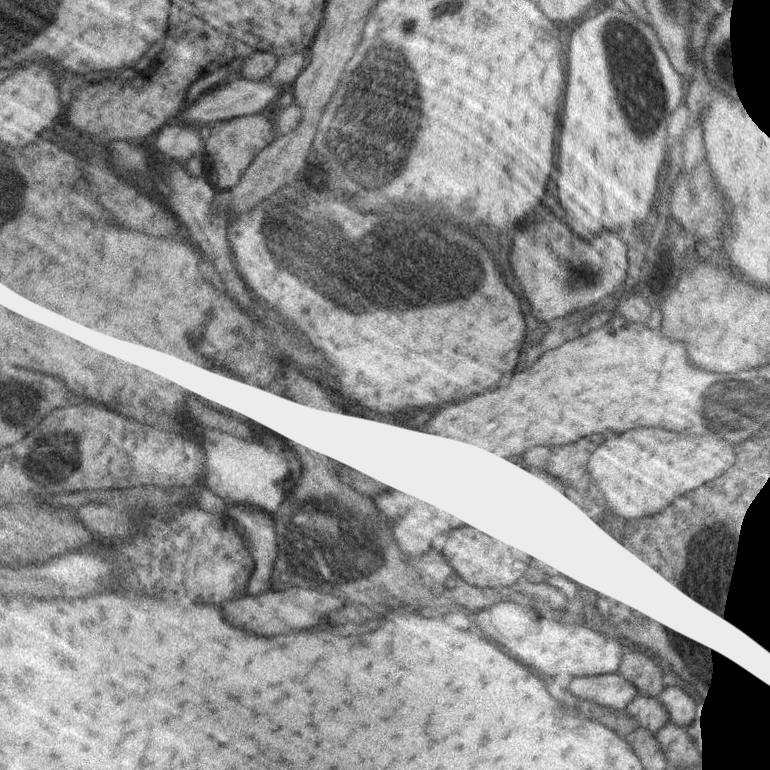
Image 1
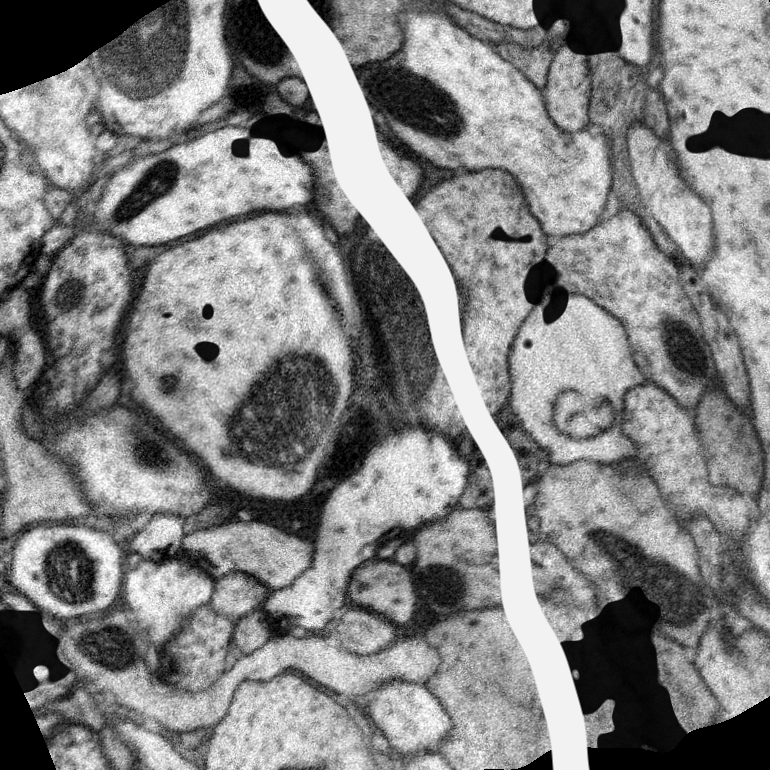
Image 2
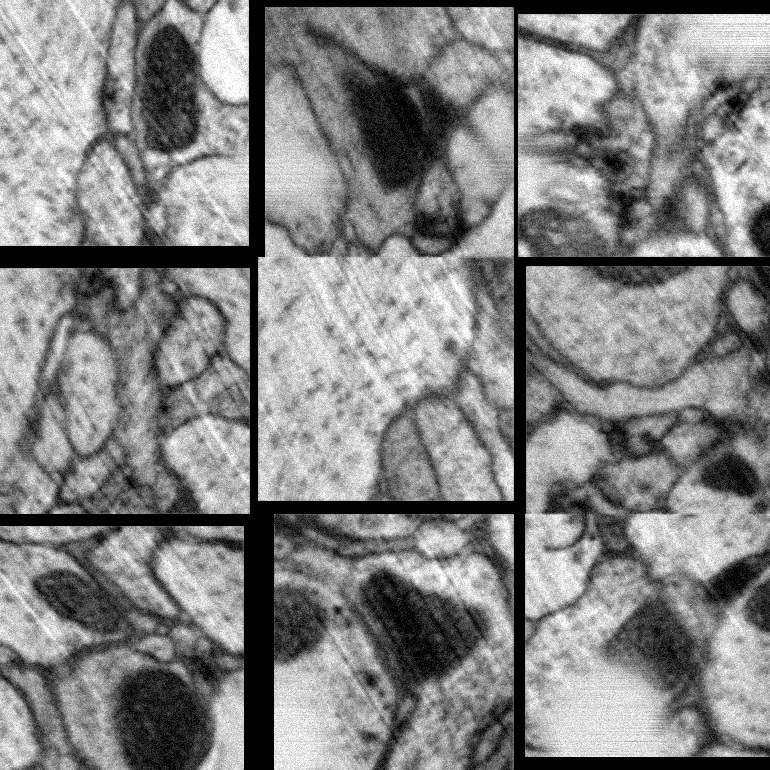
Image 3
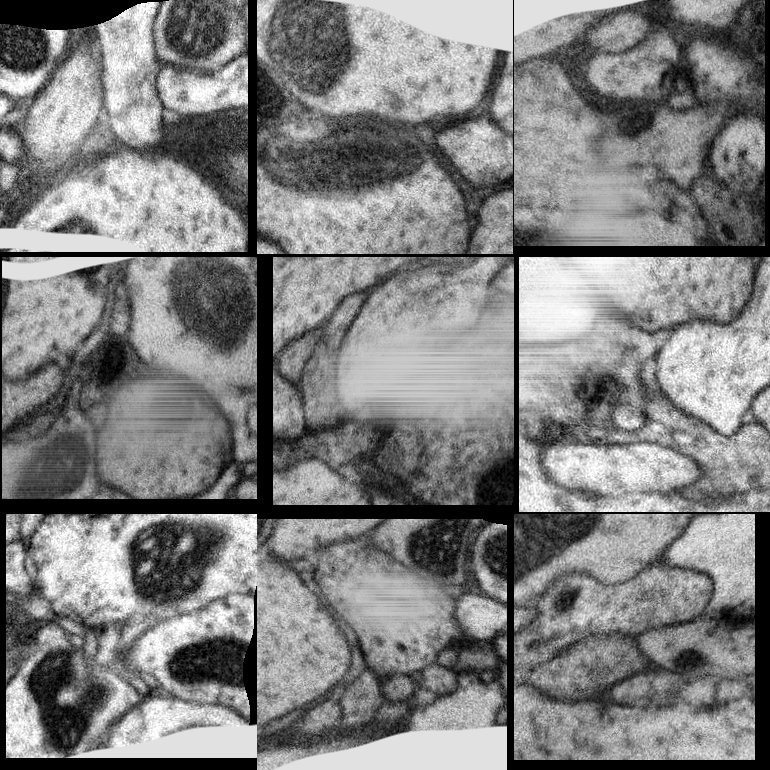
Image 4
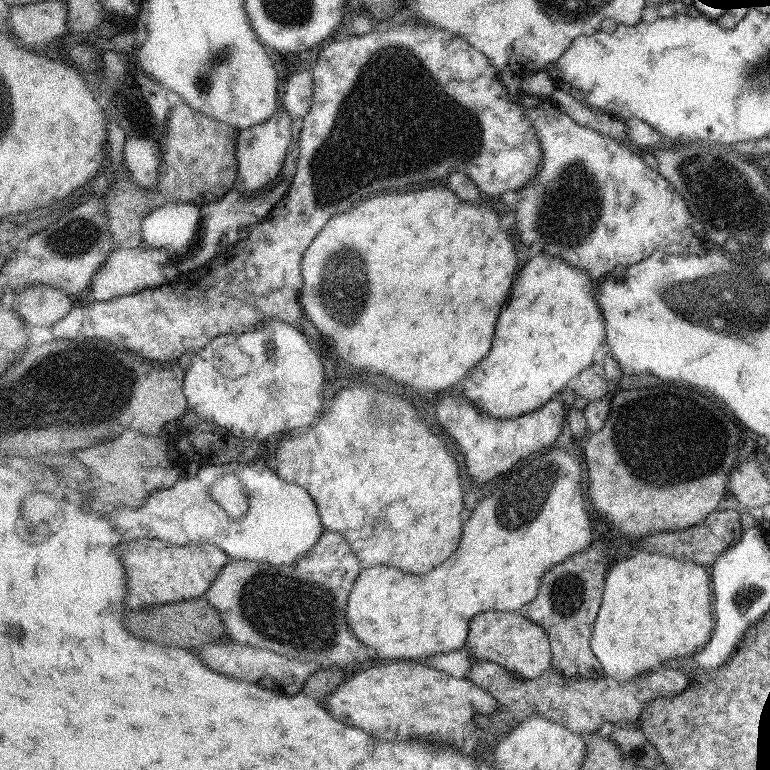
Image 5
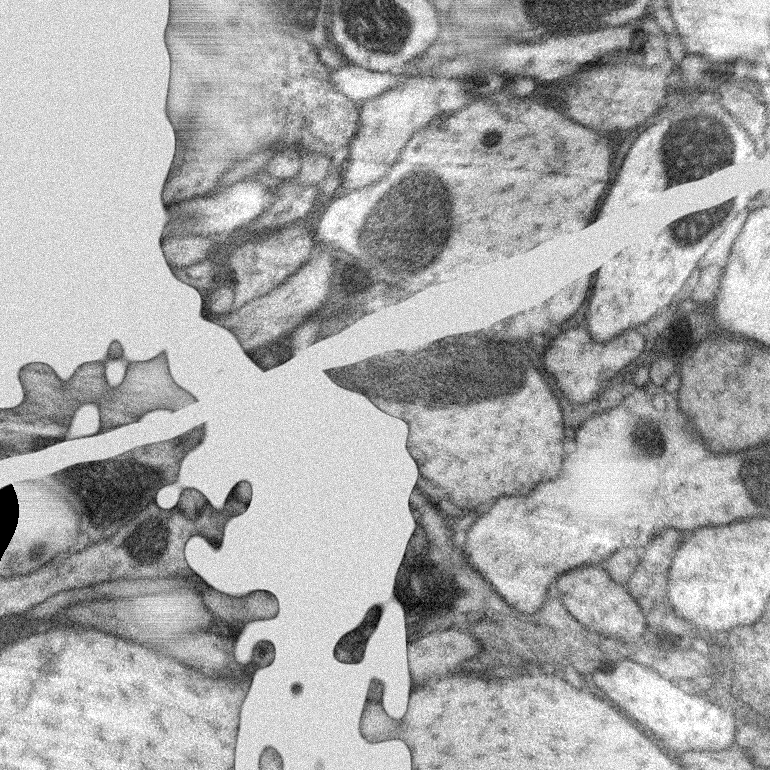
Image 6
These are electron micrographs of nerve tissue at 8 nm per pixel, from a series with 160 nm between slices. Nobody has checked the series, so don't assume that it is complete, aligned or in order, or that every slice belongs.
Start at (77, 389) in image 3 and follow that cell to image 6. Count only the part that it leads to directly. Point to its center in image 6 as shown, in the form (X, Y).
(681, 723)

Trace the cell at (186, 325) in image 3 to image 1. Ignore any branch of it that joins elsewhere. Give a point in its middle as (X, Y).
(485, 559)

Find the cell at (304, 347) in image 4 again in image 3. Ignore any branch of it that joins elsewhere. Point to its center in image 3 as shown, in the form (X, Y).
(222, 391)

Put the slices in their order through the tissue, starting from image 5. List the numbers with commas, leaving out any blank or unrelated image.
5, 3, 2, 4, 6, 1

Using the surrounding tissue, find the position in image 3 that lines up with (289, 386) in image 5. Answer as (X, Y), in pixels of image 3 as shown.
(676, 567)

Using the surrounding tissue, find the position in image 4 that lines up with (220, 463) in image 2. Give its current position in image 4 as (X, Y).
(51, 218)

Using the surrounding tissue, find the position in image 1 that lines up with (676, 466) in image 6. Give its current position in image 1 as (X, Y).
(626, 392)

